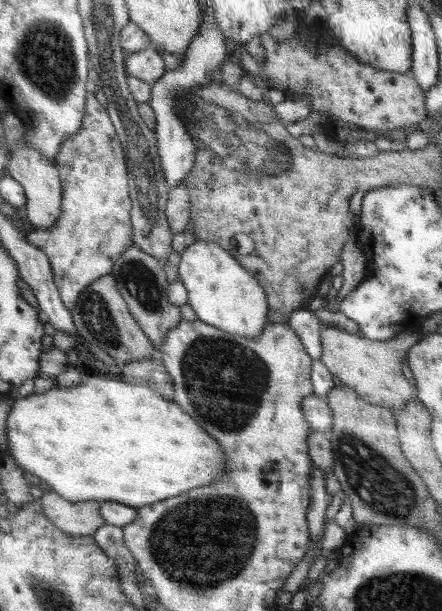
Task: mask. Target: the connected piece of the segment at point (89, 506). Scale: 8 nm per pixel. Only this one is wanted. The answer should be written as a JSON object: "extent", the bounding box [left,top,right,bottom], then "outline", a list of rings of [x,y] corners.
{"extent":[39,489,106,536],"outline":[[[47,489],[39,503],[42,513],[55,527],[73,536],[89,536],[106,525],[100,515],[99,500],[71,502]]]}

